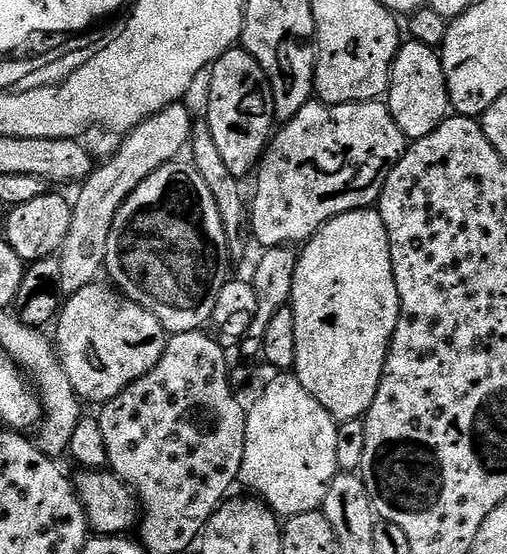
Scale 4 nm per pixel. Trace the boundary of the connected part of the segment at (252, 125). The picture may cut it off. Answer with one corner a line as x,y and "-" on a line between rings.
242,47
226,51
210,67
212,78
208,81
208,114
206,120
210,127
210,135
214,135
214,144
226,162
226,168
230,175
237,179
244,179
244,176
251,174
260,164
260,158
264,156
268,142
274,133
274,122
276,112
274,111
274,99
272,88
268,82
268,76
262,71
262,67

